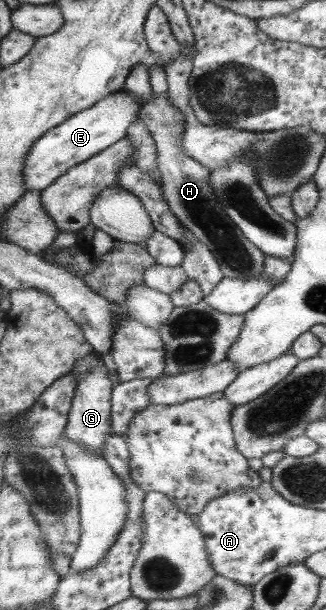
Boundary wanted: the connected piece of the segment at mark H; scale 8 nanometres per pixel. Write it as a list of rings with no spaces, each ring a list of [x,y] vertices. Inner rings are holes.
[[[168,93],[152,97],[141,105],[141,119],[149,126],[156,141],[158,168],[166,200],[174,215],[187,226],[208,248],[220,263],[226,277],[253,279],[263,275],[266,254],[250,242],[241,228],[219,204],[219,198],[210,182],[211,170],[192,158],[184,148],[185,116],[170,100]]]

